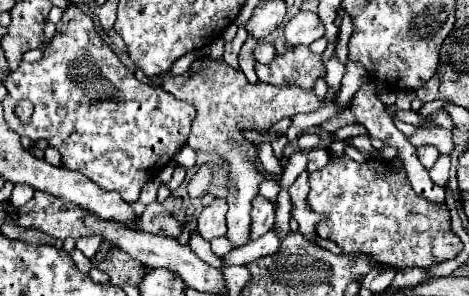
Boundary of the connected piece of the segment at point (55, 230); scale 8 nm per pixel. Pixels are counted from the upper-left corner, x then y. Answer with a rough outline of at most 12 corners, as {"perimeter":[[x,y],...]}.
{"perimeter":[[47,192],[19,208],[19,226],[53,238],[95,236],[87,210]]}

